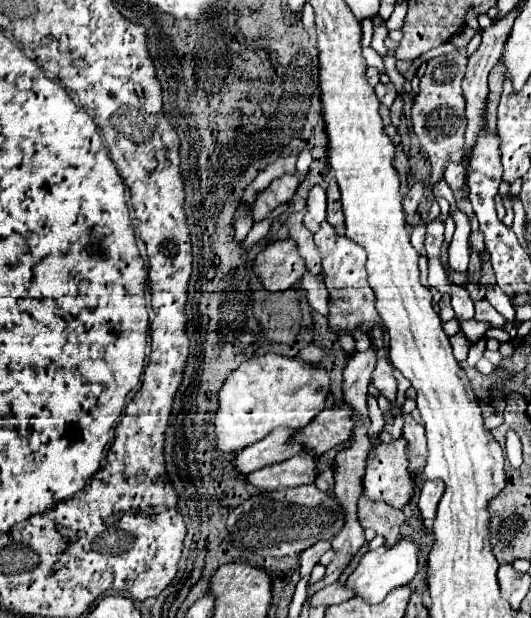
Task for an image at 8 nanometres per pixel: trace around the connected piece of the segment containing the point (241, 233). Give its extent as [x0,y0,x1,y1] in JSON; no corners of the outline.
[235,217,253,243]

